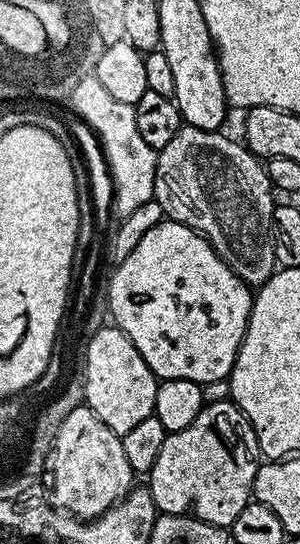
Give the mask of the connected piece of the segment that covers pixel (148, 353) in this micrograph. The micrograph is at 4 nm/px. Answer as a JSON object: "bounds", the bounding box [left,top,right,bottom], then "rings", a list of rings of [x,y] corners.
{"bounds":[107,220,254,387],"rings":[[[162,220],[154,227],[150,227],[150,231],[146,231],[146,235],[142,235],[140,242],[135,245],[134,251],[130,251],[130,255],[126,255],[126,259],[122,259],[122,263],[111,271],[113,273],[112,278],[108,281],[107,312],[110,314],[111,320],[112,317],[116,320],[113,321],[115,328],[120,329],[126,335],[126,339],[130,339],[130,343],[134,343],[134,347],[138,347],[138,355],[142,355],[142,359],[146,359],[146,367],[150,367],[150,371],[157,379],[190,379],[199,385],[211,387],[215,381],[223,382],[232,376],[232,368],[236,362],[240,344],[246,335],[254,293],[242,278],[234,275],[231,267],[216,254],[214,247],[201,233],[196,233],[190,227],[177,221]]]}

